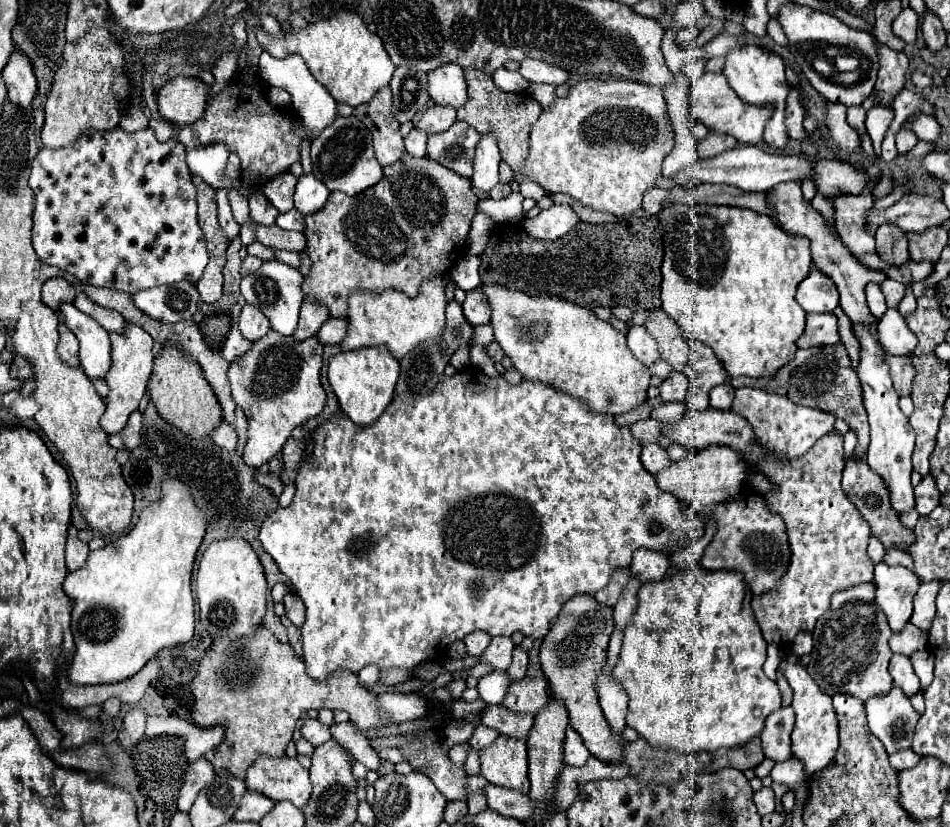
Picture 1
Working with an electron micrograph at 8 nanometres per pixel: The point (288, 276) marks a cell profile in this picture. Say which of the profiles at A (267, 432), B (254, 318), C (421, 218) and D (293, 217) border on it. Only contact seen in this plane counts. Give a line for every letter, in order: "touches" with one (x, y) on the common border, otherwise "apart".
A: touches (280, 333)
B: touches (261, 312)
C: touches (302, 287)
D: apart

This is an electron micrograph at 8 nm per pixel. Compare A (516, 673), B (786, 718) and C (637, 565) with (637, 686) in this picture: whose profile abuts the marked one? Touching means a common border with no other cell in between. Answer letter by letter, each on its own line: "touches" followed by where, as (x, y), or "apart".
A: apart
B: touches (765, 719)
C: touches (653, 580)

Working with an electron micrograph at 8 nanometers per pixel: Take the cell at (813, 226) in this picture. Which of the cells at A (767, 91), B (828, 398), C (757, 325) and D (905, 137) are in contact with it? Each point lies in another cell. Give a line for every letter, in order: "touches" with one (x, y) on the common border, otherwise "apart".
A: apart
B: touches (845, 313)
C: touches (792, 236)
D: apart

